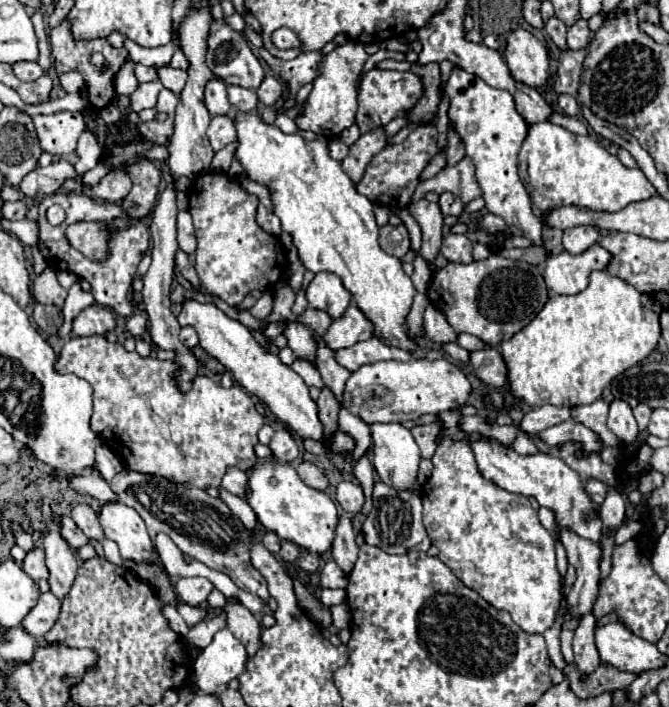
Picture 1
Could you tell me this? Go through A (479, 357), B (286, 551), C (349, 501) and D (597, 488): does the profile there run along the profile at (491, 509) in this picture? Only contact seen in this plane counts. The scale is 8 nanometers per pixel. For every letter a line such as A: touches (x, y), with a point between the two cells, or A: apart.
A: apart
B: apart
C: apart
D: apart

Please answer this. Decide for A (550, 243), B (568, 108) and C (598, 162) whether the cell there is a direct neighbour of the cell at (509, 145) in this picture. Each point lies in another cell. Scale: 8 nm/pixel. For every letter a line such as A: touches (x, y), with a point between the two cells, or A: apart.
A: touches (541, 235)
B: apart
C: touches (522, 181)

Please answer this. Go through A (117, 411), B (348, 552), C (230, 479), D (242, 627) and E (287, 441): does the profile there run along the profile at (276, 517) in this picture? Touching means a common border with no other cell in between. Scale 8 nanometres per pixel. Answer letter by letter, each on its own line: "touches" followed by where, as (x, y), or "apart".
A: touches (252, 465)
B: touches (334, 531)
C: touches (244, 483)
D: apart
E: touches (279, 460)

